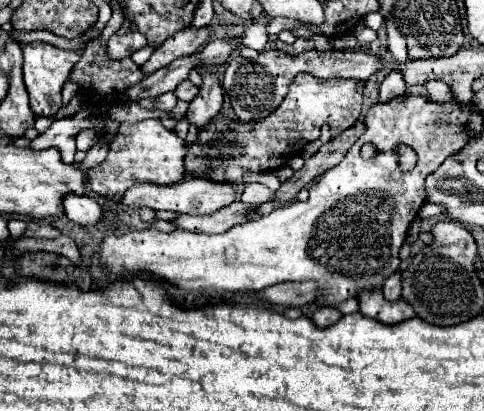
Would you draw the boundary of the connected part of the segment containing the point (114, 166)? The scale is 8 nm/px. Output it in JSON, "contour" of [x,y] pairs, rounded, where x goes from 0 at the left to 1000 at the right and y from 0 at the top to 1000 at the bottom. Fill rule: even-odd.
{"contour":[[[302,287],[289,297],[248,297],[244,321],[227,341],[223,384],[182,414],[182,443],[202,477],[248,482],[269,448],[318,443],[360,448],[380,433],[380,341],[360,316],[335,307],[331,287]]]}

